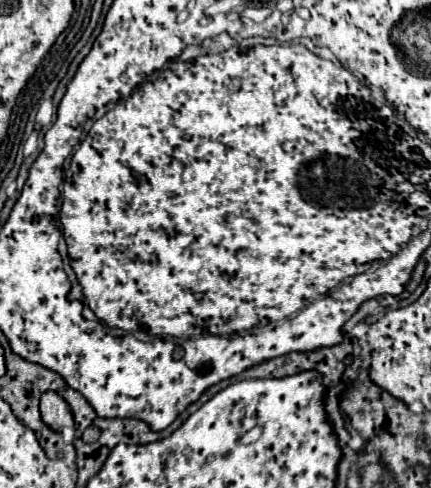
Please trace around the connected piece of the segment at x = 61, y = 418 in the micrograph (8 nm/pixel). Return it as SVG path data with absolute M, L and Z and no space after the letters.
M46 391L40 397L40 413L48 427L60 431L64 425L74 425L74 417L64 399L60 399L54 391Z

